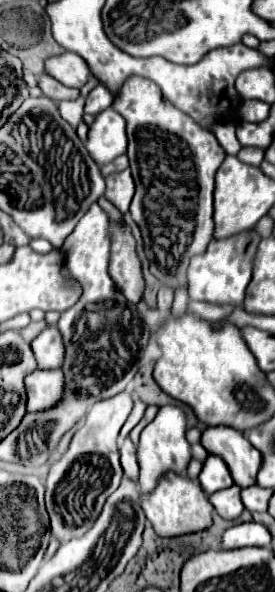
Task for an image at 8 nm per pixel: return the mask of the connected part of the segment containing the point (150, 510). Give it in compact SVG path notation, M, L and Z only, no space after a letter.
M168 472L156 486L150 496L142 498L142 510L146 518L152 522L158 536L184 536L188 532L202 532L212 526L212 504L200 484L192 482L186 476L178 476Z

